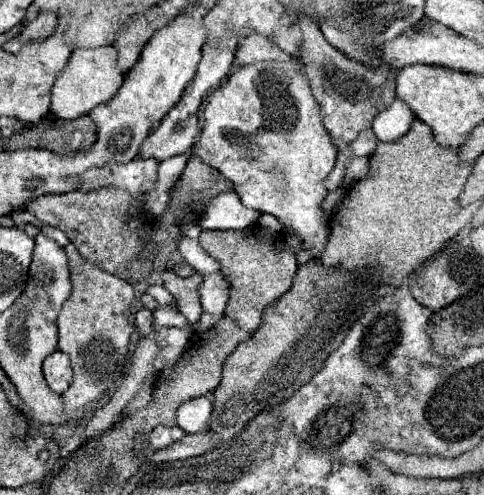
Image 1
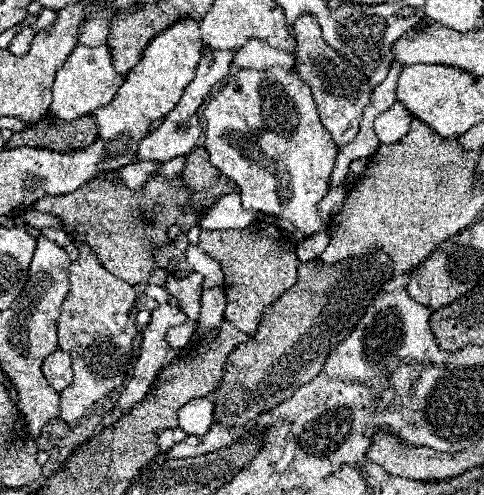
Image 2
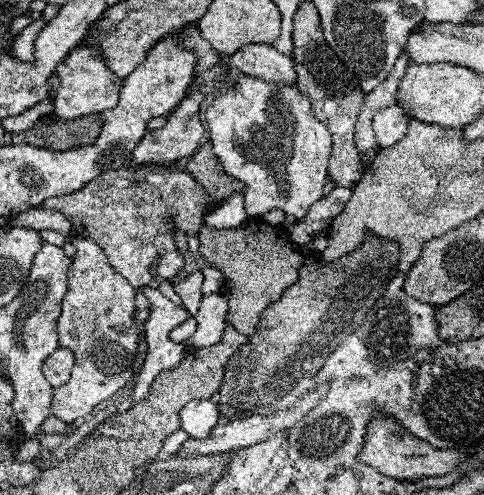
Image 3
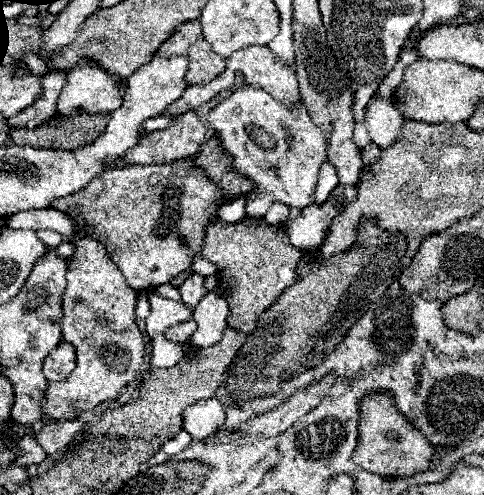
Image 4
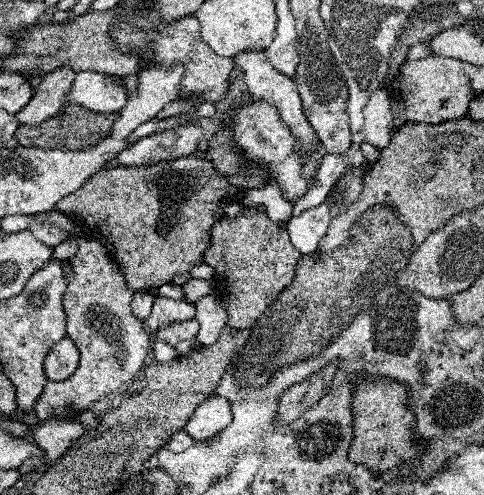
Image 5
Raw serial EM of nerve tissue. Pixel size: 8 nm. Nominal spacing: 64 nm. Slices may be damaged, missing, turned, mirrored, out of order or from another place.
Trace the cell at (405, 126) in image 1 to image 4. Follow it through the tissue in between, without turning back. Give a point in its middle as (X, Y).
(385, 121)

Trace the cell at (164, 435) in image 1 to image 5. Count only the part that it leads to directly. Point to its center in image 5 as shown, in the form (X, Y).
(181, 442)

